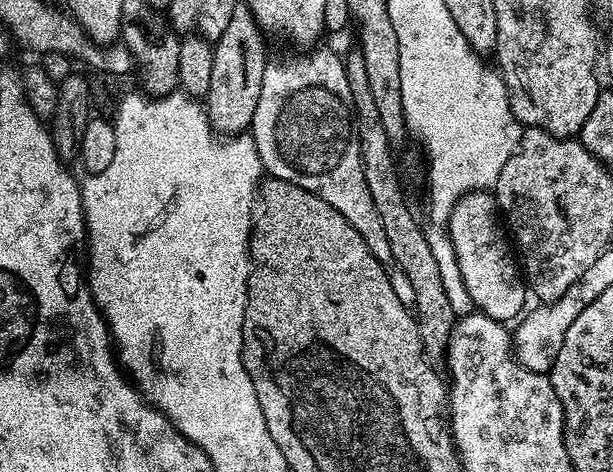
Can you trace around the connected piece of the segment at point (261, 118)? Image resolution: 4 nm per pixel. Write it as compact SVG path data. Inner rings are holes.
M316 46L303 54L296 54L300 56L288 56L285 60L273 59L264 67L262 94L258 94L258 106L254 110L254 118L252 119L252 127L250 129L254 146L258 146L258 158L262 158L265 173L271 179L294 182L298 186L302 186L302 190L310 190L310 194L318 194L318 198L322 198L322 202L330 202L330 206L334 206L334 210L338 210L338 214L342 214L342 218L346 218L346 222L350 222L350 226L354 226L354 230L358 230L358 234L362 234L362 238L366 238L366 246L370 246L370 254L374 254L374 258L378 258L378 262L382 262L382 266L390 278L390 286L394 286L394 294L398 294L398 299L402 301L402 306L414 309L414 290L410 287L410 281L407 280L406 274L402 274L402 266L398 266L398 262L394 262L394 254L390 254L390 242L386 238L386 230L382 230L382 221L378 219L378 210L374 210L374 198L370 198L370 190L366 186L366 174L362 166L362 154L360 153L360 143L356 133L354 98L350 98L350 82L346 82L344 56L341 53L336 53L332 48L320 47Z

